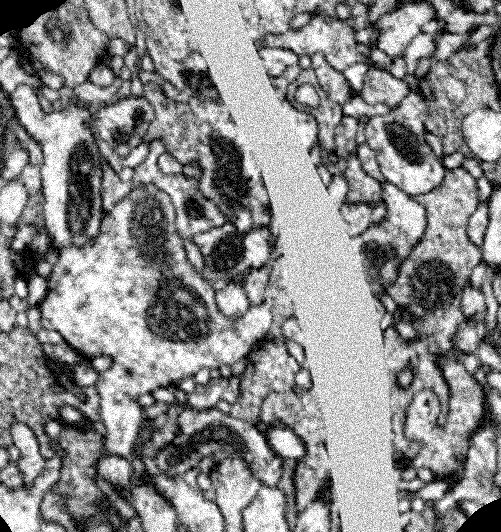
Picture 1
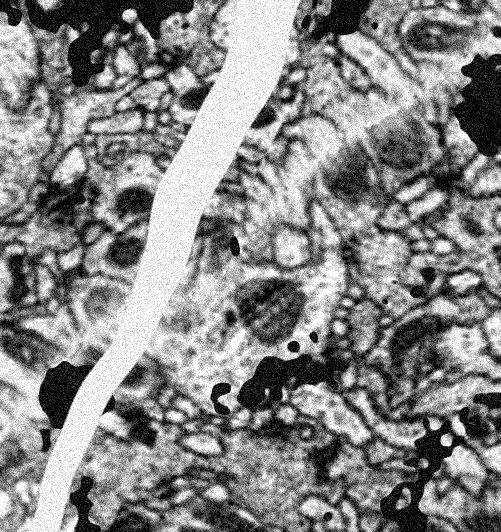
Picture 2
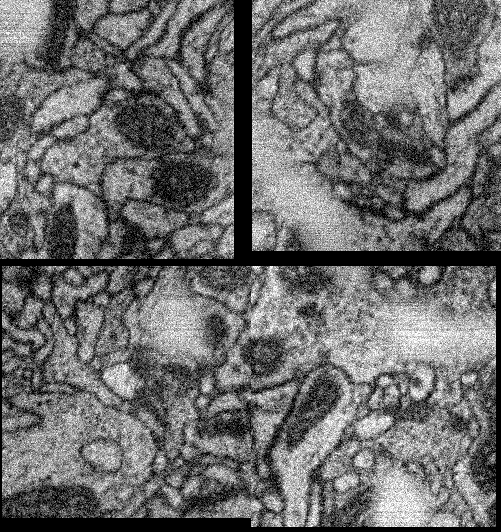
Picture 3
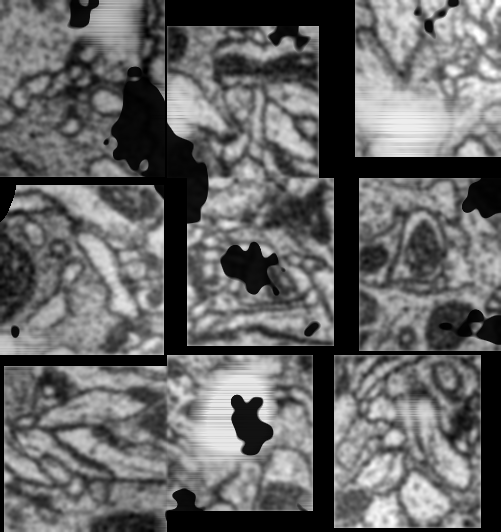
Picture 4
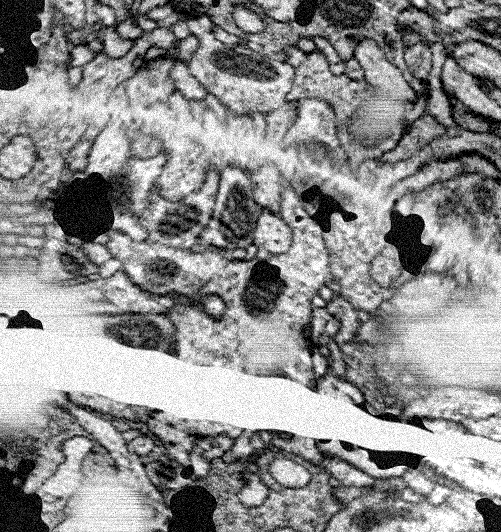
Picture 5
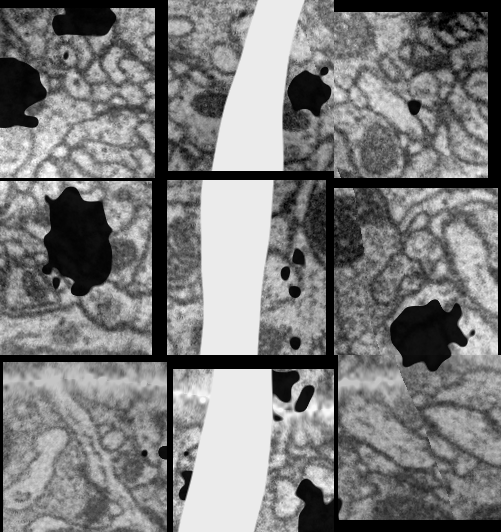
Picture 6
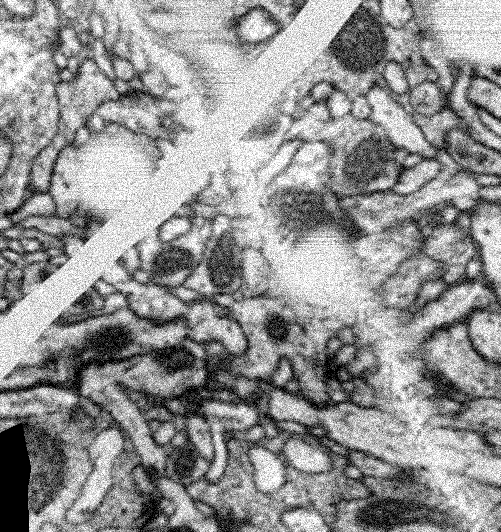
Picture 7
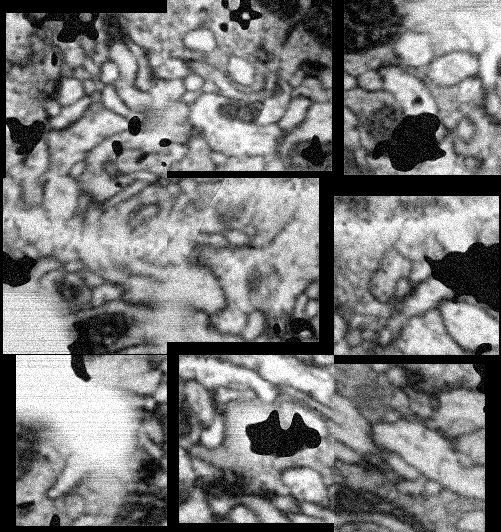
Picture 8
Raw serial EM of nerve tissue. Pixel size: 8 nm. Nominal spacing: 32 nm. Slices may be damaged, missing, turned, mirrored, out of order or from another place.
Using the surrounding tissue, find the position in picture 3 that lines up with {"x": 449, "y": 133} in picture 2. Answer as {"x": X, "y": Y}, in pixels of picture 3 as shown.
{"x": 145, "y": 82}

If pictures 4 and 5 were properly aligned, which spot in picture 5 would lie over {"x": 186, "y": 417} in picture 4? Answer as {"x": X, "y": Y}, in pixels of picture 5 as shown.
{"x": 211, "y": 67}

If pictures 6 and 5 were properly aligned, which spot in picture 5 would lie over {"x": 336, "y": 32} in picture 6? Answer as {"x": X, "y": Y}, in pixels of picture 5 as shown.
{"x": 342, "y": 5}

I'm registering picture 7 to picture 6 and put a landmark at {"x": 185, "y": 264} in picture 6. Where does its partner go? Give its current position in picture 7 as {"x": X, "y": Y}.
{"x": 228, "y": 273}

